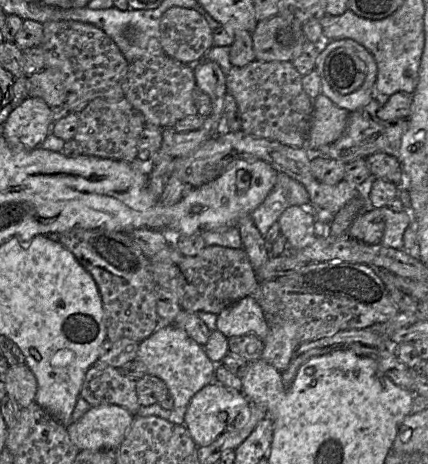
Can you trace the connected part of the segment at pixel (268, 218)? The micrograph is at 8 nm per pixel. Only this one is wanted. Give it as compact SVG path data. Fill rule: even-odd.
M278 172L276 183L265 200L251 213L262 237L278 221L288 207L298 205L309 209L310 199L305 187L283 172Z

